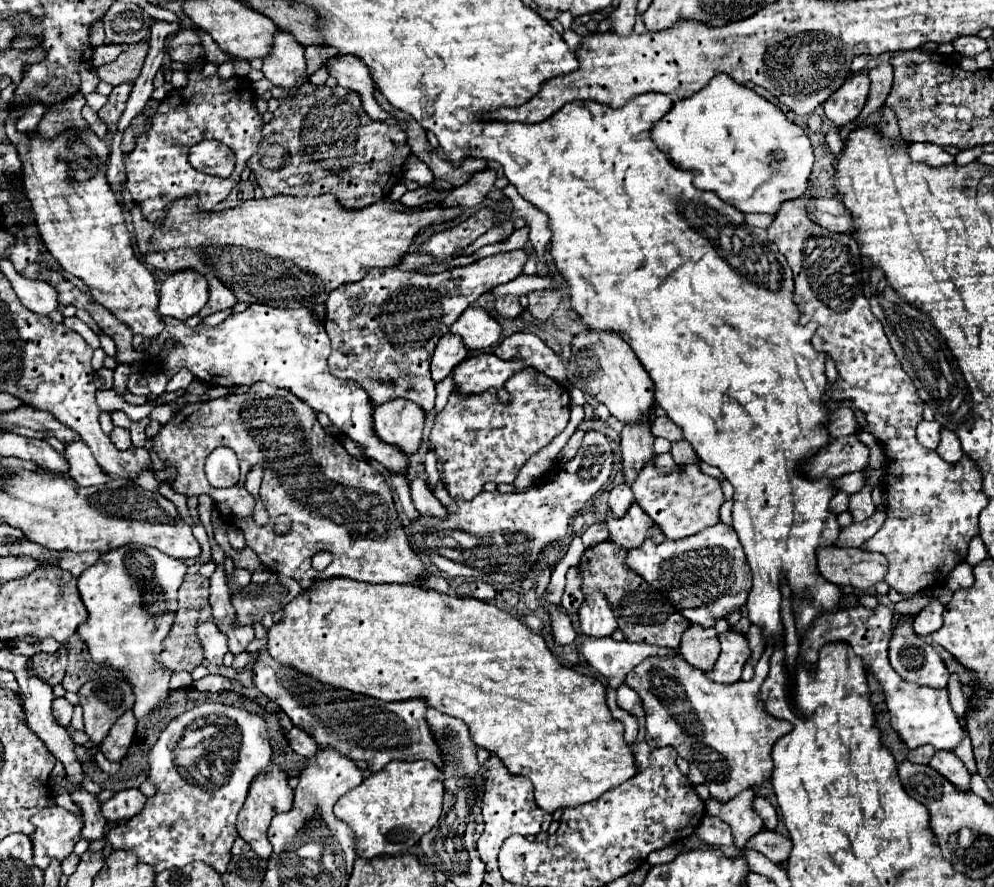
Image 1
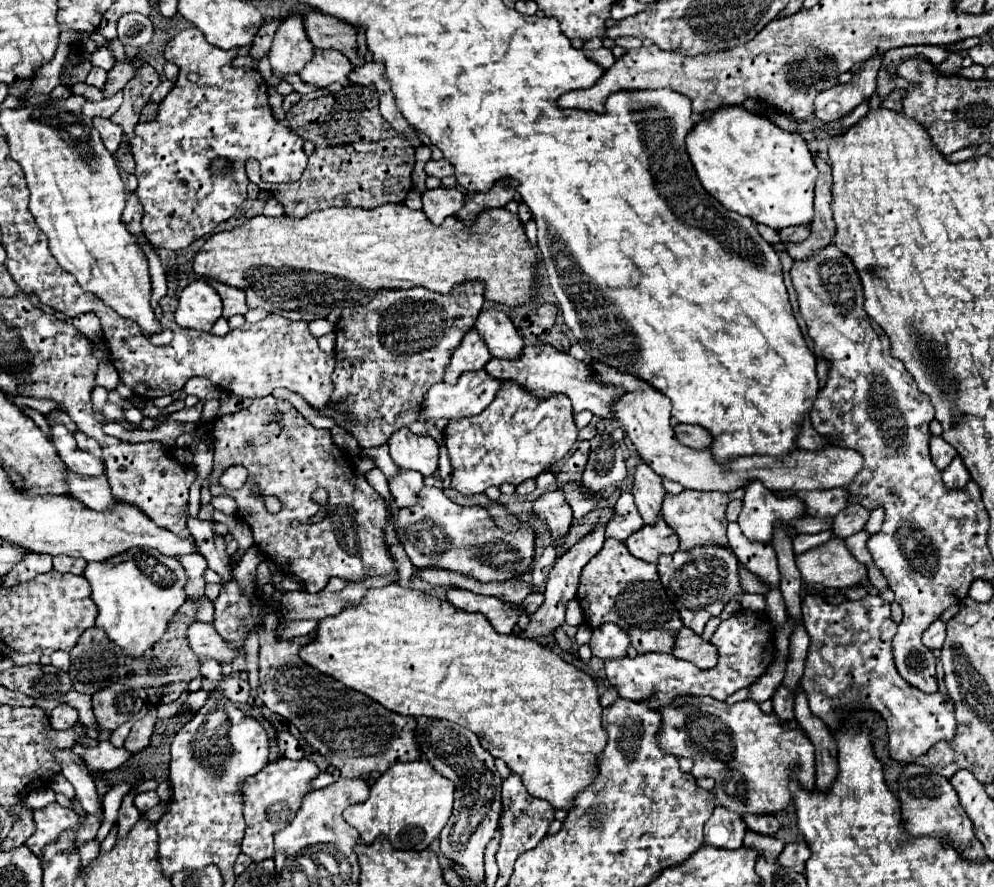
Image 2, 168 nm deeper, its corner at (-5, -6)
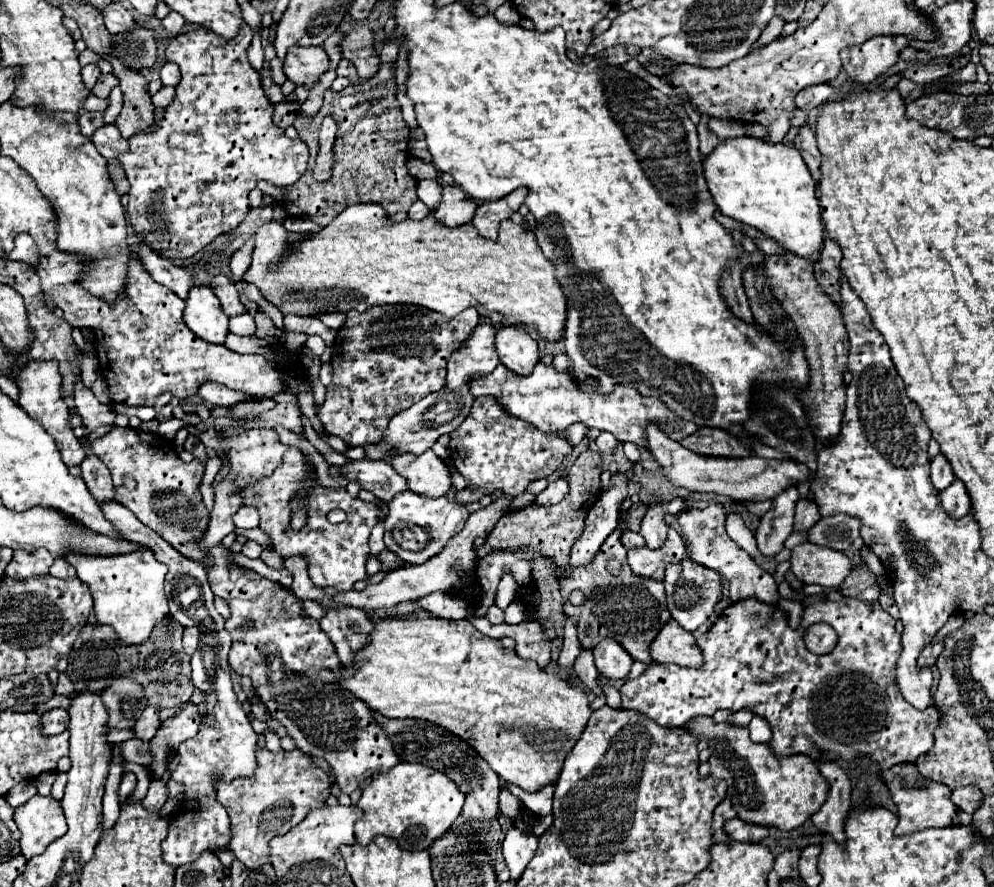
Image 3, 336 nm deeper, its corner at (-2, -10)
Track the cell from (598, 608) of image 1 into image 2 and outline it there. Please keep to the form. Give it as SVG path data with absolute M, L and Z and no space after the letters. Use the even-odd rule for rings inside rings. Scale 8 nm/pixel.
M605 623L597 629L593 629L591 637L591 651L593 657L599 657L603 661L625 657L629 649L629 637L613 623Z

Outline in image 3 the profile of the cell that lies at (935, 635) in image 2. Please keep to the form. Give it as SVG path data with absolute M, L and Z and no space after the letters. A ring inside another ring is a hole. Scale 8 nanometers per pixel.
M938 641L938 643L928 643L928 645L922 649L920 657L918 657L918 665L920 665L920 667L932 667L932 665L936 663L938 655L942 653L942 649L944 649L944 643L942 643L942 641Z

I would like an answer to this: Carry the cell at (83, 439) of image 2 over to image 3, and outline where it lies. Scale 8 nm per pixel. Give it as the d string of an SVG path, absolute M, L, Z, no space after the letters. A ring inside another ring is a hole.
M88 439L88 441L84 443L84 449L88 451L88 455L86 455L86 459L82 461L82 465L80 465L80 469L82 469L82 479L86 481L88 491L94 495L96 501L114 499L114 485L112 485L112 479L110 479L110 471L108 471L108 467L100 461L100 457L90 451L90 447L92 447L92 441Z

